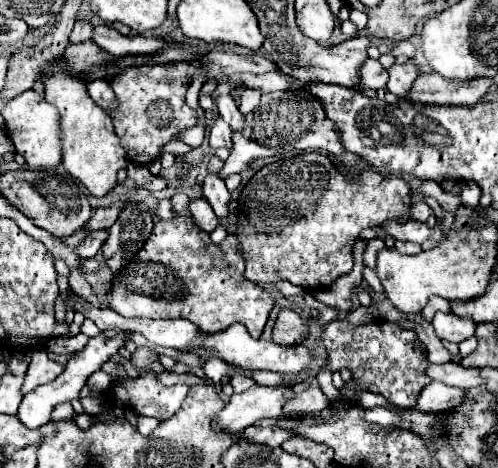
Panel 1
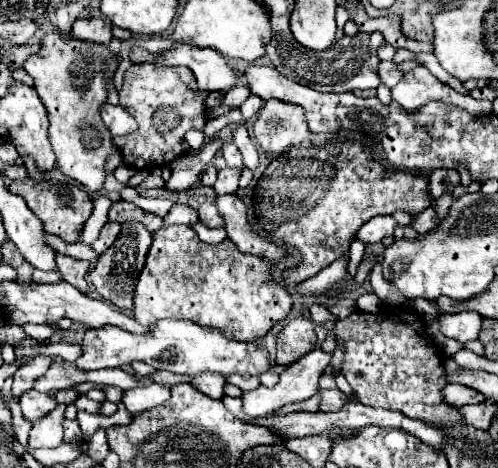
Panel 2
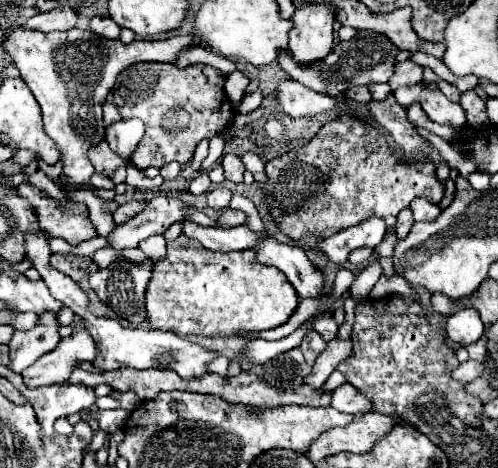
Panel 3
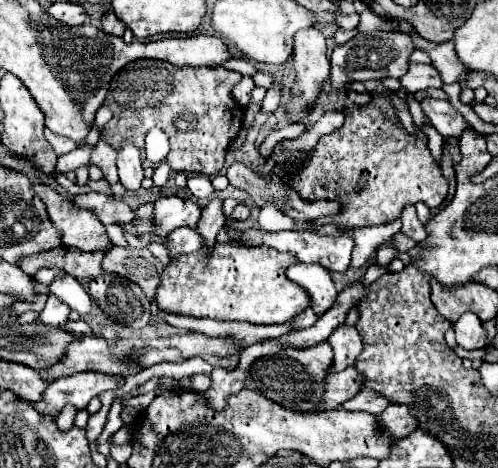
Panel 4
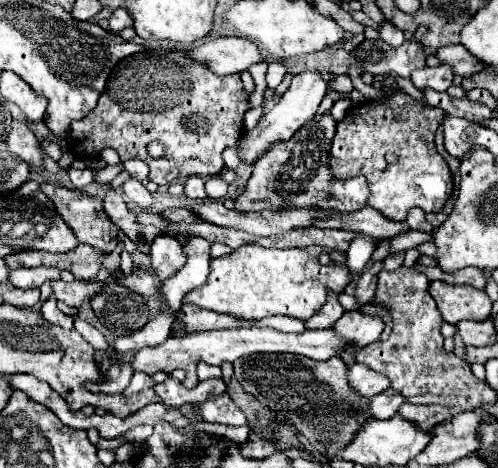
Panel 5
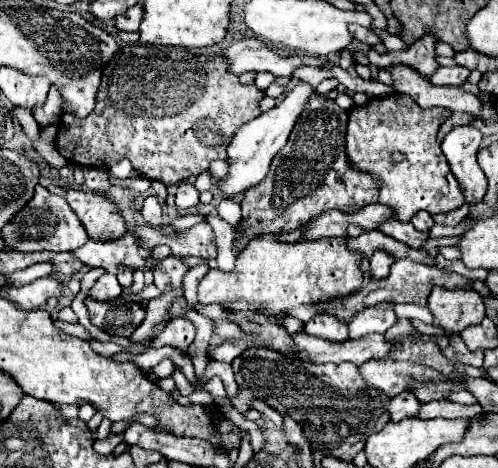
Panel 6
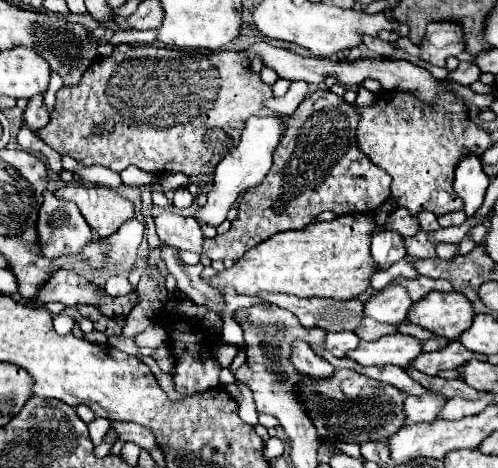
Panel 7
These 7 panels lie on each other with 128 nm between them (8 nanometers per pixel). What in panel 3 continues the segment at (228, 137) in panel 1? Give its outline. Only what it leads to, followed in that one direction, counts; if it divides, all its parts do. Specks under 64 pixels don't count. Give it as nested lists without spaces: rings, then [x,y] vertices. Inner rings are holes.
[[[224,154],[224,158],[222,158],[222,168],[224,168],[226,180],[230,180],[230,182],[234,182],[234,184],[242,184],[242,182],[244,182],[244,164],[240,162],[238,156],[234,156],[234,154]]]

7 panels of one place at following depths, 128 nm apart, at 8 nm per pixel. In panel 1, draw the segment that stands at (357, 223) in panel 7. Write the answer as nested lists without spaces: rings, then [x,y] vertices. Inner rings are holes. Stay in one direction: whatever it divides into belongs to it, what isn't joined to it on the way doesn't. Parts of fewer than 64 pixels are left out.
[[[190,216],[160,220],[154,224],[150,240],[138,256],[144,256],[144,260],[136,258],[128,264],[126,270],[112,278],[110,308],[114,308],[118,314],[126,318],[186,318],[204,332],[218,332],[234,322],[240,322],[248,328],[252,338],[260,338],[270,310],[276,304],[276,298],[256,282],[244,278],[246,262],[244,256],[240,256],[240,242],[234,236],[228,236],[228,240],[224,240],[222,244],[214,244]]]

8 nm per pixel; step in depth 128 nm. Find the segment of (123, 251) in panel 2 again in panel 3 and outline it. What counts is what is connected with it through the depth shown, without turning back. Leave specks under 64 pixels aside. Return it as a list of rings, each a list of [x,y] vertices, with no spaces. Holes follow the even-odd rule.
[[[116,262],[108,268],[102,268],[90,276],[90,286],[98,294],[98,298],[116,312],[120,320],[126,320],[130,324],[142,324],[146,320],[144,312],[144,292],[148,286],[148,280],[152,276],[152,264],[146,262],[142,266],[130,264],[130,262]]]

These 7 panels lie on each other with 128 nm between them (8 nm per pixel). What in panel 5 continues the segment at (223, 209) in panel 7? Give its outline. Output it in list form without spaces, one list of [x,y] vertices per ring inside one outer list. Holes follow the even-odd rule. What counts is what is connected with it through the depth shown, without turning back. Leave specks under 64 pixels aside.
[[[306,70],[302,74],[296,74],[292,78],[290,88],[280,96],[278,104],[272,110],[268,110],[260,118],[260,122],[252,130],[248,130],[244,140],[238,144],[240,160],[246,162],[246,164],[254,164],[262,156],[262,152],[268,152],[272,148],[272,144],[288,140],[302,124],[306,124],[310,118],[314,118],[314,114],[316,114],[324,94],[326,94],[326,90],[328,90],[328,84],[320,78],[320,74],[316,70]]]

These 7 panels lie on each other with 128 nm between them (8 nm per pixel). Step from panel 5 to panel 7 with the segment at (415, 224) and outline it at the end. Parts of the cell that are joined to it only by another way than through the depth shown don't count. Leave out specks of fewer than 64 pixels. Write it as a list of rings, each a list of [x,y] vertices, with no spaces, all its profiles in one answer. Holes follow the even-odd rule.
[[[428,210],[420,212],[420,214],[418,214],[418,220],[420,220],[420,226],[422,226],[424,232],[432,232],[432,230],[438,230],[438,228],[440,228],[440,224],[438,224],[438,220],[436,220],[436,214],[432,214],[432,212],[428,212]]]

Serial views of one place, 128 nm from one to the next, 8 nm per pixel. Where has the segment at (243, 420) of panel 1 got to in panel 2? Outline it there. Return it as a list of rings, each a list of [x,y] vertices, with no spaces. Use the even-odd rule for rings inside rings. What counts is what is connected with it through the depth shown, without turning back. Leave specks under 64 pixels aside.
[[[316,348],[312,350],[310,354],[306,354],[302,360],[294,362],[292,366],[284,368],[284,372],[280,374],[280,384],[276,384],[274,388],[256,388],[252,392],[246,392],[242,394],[242,400],[244,400],[244,414],[250,416],[250,418],[258,418],[258,416],[266,416],[274,410],[280,410],[282,406],[286,404],[292,404],[292,402],[298,402],[298,400],[306,400],[310,396],[314,396],[318,392],[318,380],[320,376],[324,374],[324,370],[328,368],[330,364],[330,358],[332,354],[324,352],[322,348]]]

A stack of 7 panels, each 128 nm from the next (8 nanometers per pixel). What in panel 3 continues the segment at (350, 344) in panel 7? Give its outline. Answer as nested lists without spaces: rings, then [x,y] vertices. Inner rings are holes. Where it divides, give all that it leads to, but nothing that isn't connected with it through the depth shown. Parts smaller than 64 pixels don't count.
[[[262,240],[256,244],[256,258],[266,266],[276,266],[296,288],[300,298],[322,298],[324,296],[324,276],[316,268],[302,248],[292,248],[290,244],[276,240]]]

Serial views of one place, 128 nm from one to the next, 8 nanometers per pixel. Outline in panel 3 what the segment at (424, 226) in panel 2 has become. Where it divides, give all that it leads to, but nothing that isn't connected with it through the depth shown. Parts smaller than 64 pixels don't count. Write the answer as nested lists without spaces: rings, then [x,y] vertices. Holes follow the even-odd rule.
[[[416,198],[410,208],[414,212],[414,220],[434,220],[440,214],[440,208],[436,204],[430,204],[426,198]]]

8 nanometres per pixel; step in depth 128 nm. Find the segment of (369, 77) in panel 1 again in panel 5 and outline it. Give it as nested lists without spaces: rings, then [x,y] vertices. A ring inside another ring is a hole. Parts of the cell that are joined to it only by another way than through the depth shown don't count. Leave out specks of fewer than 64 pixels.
[[[446,64],[436,66],[436,68],[420,68],[412,74],[412,82],[416,88],[432,88],[436,92],[446,92],[452,86],[454,72]]]

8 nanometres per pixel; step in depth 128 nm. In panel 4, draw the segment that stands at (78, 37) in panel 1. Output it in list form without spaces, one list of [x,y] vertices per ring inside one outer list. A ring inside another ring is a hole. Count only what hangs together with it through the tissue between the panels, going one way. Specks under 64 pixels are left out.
[[[110,10],[110,12],[106,12],[102,16],[102,30],[108,32],[108,34],[114,34],[114,36],[122,36],[124,30],[126,30],[126,26],[120,24],[120,18],[116,16],[116,12]]]

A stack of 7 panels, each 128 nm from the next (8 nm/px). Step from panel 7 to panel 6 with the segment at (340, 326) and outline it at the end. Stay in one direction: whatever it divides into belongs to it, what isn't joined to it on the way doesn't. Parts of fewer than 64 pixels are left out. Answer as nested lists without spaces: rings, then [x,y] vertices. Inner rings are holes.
[[[396,260],[392,264],[392,270],[390,270],[390,276],[386,276],[384,280],[376,280],[376,282],[368,282],[364,284],[358,292],[350,294],[348,298],[332,298],[332,300],[326,300],[322,304],[328,304],[326,308],[326,314],[332,314],[336,316],[342,324],[346,324],[348,320],[352,320],[352,316],[368,306],[376,306],[380,302],[400,302],[400,304],[418,304],[418,306],[426,306],[426,300],[428,300],[428,294],[434,286],[442,286],[446,290],[454,290],[454,288],[468,288],[470,286],[470,280],[456,274],[456,272],[446,272],[446,270],[440,270],[440,268],[432,268],[432,266],[426,266],[426,264],[416,264],[412,260]]]

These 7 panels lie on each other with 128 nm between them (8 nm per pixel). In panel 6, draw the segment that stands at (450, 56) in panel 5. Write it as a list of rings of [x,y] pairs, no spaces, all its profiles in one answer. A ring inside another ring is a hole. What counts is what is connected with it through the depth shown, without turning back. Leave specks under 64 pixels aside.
[[[470,48],[470,50],[466,50],[466,52],[458,52],[456,56],[454,56],[454,60],[460,64],[460,66],[466,66],[466,68],[470,68],[470,70],[476,70],[476,66],[478,66],[478,54]]]

